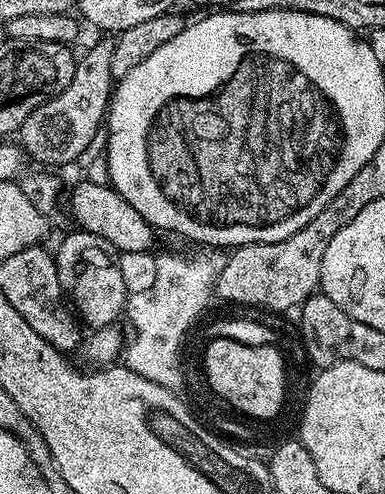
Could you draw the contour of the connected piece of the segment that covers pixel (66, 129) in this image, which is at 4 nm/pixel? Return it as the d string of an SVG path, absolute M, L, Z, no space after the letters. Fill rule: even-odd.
M112 40L96 42L84 55L81 53L70 84L66 84L62 92L26 116L18 131L18 142L29 159L37 158L38 161L45 162L48 165L45 167L48 168L68 166L71 162L78 161L91 148L96 133L99 130L101 133L105 125L108 103L112 100L114 79L110 60L114 56L115 47L116 43Z

